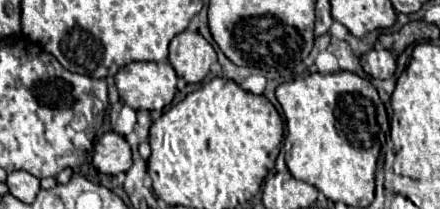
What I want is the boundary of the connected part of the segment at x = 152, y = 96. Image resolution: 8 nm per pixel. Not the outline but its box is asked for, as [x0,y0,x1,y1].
[115,63,177,111]

